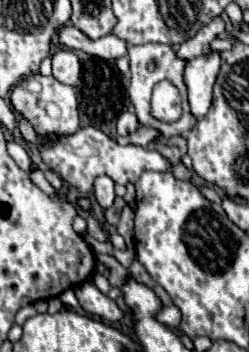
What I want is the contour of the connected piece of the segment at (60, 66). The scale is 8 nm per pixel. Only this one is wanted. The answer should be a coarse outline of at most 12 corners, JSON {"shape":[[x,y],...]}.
{"shape":[[74,52],[52,56],[52,76],[62,84],[80,80],[80,62]]}

